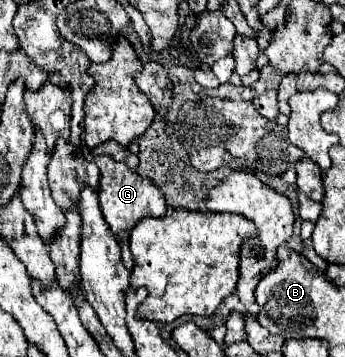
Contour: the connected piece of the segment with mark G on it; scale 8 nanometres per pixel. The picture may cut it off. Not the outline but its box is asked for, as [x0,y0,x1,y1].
[88,153,166,273]

